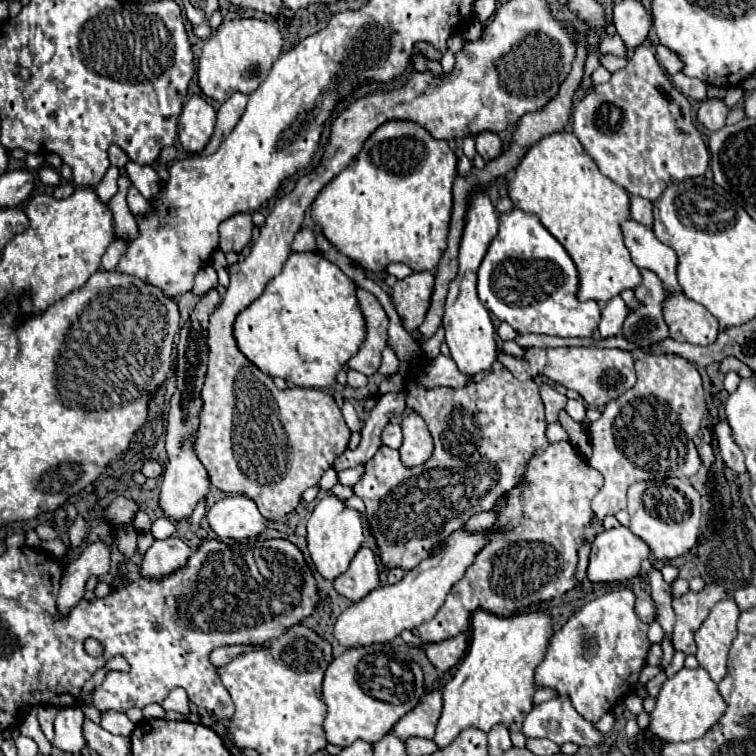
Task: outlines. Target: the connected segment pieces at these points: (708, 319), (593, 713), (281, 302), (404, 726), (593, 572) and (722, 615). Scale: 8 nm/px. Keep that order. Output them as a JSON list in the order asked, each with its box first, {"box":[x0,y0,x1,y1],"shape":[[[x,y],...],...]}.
[{"box":[663,292,719,346],"shape":[[[665,292],[663,316],[669,326],[671,338],[679,342],[707,346],[719,334],[717,320],[705,306],[689,300],[683,292]]]},{"box":[535,588,649,722],"shape":[[[619,588],[613,592],[607,592],[589,604],[585,604],[579,612],[575,612],[563,628],[559,628],[547,646],[545,660],[537,666],[535,670],[535,684],[539,688],[551,688],[557,694],[567,694],[571,698],[571,704],[575,710],[587,718],[589,722],[597,722],[601,716],[605,716],[613,704],[627,696],[637,686],[639,672],[641,672],[641,662],[645,666],[645,658],[649,652],[649,640],[647,640],[647,630],[649,626],[639,620],[635,614],[635,594],[629,588]]]},{"box":[233,252,365,388],"shape":[[[293,252],[281,274],[267,284],[265,292],[255,302],[251,302],[251,306],[239,312],[239,318],[235,318],[233,334],[237,346],[247,360],[251,360],[271,378],[279,376],[287,382],[293,382],[295,386],[329,388],[335,384],[337,372],[345,368],[347,360],[357,354],[359,346],[365,340],[365,320],[357,304],[355,290],[355,282],[321,254]]]},{"box":[391,690,441,742],"shape":[[[431,690],[429,694],[425,694],[421,698],[419,706],[415,706],[411,712],[407,712],[403,718],[399,718],[399,722],[397,722],[397,726],[393,726],[391,734],[395,734],[397,738],[403,738],[403,742],[413,736],[433,738],[439,716],[441,716],[441,692]]]},{"box":[587,526,651,582],"shape":[[[617,526],[603,530],[591,546],[587,578],[597,582],[623,582],[637,576],[641,560],[651,556],[649,546],[631,534],[629,528]]]},{"box":[695,598,741,682],"shape":[[[725,598],[717,602],[707,620],[695,632],[697,642],[697,660],[705,668],[713,682],[719,682],[727,674],[727,652],[737,634],[737,618],[741,610],[735,606],[735,600]]]}]

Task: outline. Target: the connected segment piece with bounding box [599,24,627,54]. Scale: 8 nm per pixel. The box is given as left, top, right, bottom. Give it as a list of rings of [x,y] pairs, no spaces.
[[[607,24],[605,36],[601,38],[601,44],[599,44],[599,50],[605,52],[605,54],[607,54],[609,50],[625,50],[625,52],[627,52],[627,48],[625,48],[623,40],[619,38],[619,34],[615,32],[615,26],[613,26],[613,24]]]

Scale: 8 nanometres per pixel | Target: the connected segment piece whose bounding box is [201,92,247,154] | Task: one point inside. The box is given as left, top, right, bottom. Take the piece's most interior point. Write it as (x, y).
(228, 115)

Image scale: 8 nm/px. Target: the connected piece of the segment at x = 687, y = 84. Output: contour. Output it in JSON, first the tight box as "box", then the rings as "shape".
{"box":[673,72,707,100],"shape":[[[677,72],[677,74],[673,74],[673,84],[675,84],[687,98],[693,98],[693,100],[703,100],[703,98],[705,98],[705,88],[707,88],[707,84],[701,82],[699,78],[689,78],[689,76],[685,76],[683,72]]]}

